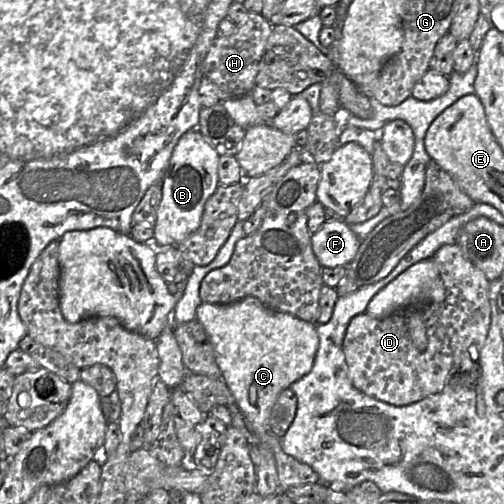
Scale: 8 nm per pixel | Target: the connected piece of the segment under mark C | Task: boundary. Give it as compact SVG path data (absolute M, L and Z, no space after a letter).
M252 296L232 304L202 303L196 309L195 319L205 329L221 371L221 379L234 396L237 406L251 422L257 435L259 427L267 430L271 410L278 395L308 374L313 367L319 347L316 324L301 320L289 313L275 311Z

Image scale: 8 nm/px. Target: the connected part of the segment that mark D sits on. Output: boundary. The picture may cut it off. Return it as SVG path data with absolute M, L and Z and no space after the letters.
M457 244L441 246L433 255L446 295L441 303L417 303L387 317L359 314L348 324L343 351L349 378L359 391L383 402L403 406L446 388L451 379L470 372L485 344L491 307L489 281Z

